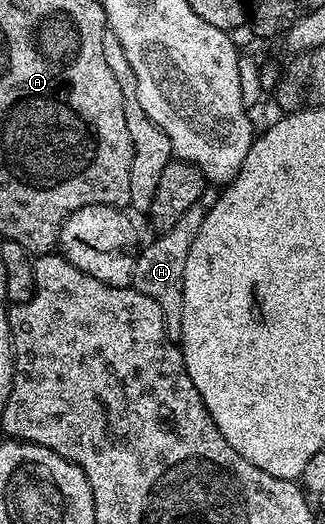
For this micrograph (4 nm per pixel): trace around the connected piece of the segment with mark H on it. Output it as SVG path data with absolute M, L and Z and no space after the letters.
M199 204L188 208L172 228L161 231L155 242L141 247L135 260L133 289L144 296L156 300L160 304L160 312L166 321L166 335L178 340L182 337L182 309L184 308L184 264L188 264L188 252L192 248L192 240L196 240L196 232L200 232L200 224L204 224L207 207Z

